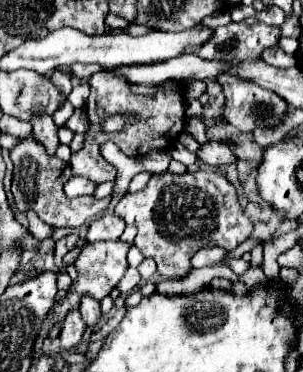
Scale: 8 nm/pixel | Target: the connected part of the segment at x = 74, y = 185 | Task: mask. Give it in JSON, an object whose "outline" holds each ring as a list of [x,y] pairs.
{"outline":[[[72,177],[64,185],[66,195],[92,195],[94,189],[96,189],[96,185],[86,177]]]}

